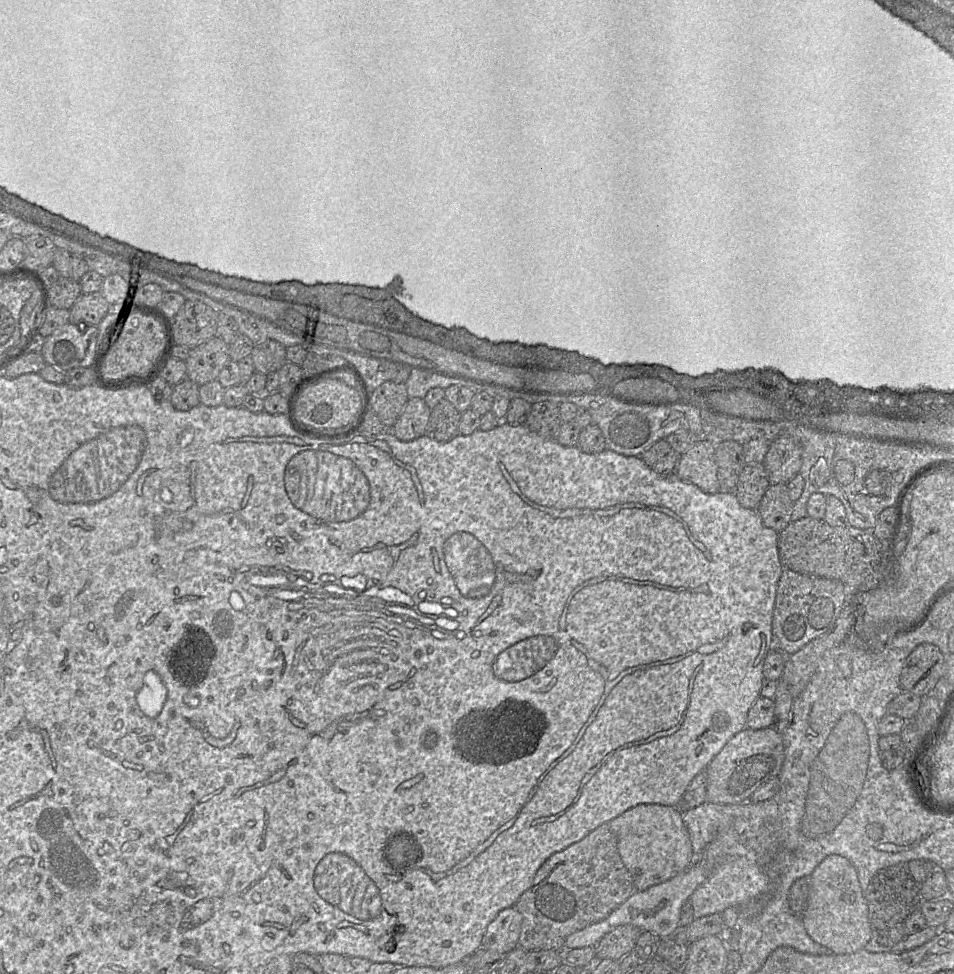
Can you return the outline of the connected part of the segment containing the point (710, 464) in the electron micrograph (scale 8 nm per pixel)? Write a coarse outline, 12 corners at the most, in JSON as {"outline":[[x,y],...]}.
{"outline":[[697,442],[675,475],[706,493],[719,492],[715,447]]}

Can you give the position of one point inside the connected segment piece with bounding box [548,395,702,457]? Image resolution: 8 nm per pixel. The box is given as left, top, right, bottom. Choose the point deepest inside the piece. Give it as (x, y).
(629, 429)

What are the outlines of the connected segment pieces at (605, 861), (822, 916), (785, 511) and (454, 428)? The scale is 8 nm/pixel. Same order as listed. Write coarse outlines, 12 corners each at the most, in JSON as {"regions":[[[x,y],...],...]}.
{"regions":[[[604,823],[514,905],[518,947],[563,951],[634,891]],[[853,864],[810,876],[808,935],[832,954],[864,949],[868,905]],[[771,484],[757,506],[764,526],[780,532],[791,522],[786,484]],[[447,399],[431,409],[425,435],[446,442],[461,413]]]}

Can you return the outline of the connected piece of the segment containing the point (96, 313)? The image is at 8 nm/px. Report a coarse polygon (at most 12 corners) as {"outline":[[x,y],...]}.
{"outline":[[99,292],[81,294],[69,323],[95,326],[109,303]]}

